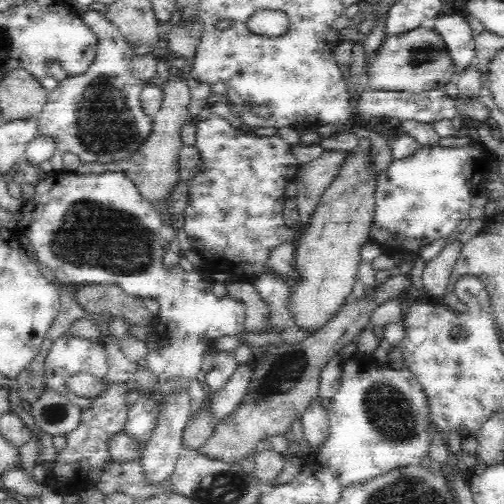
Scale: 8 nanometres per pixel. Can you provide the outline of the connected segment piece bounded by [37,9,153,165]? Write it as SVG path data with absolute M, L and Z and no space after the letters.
M89 9L79 16L96 35L98 46L96 46L94 60L86 72L65 78L47 94L46 104L37 116L38 134L53 138L58 151L71 152L79 156L84 164L96 162L107 165L109 162L127 159L140 148L141 144L146 142L152 128L153 118L143 111L139 100L142 89L148 83L133 75L131 67L133 52L117 26L94 9Z

